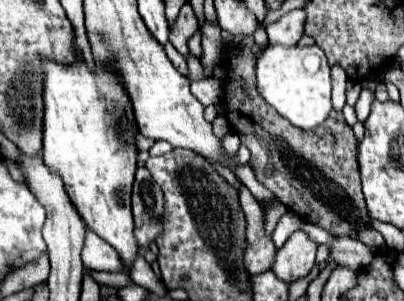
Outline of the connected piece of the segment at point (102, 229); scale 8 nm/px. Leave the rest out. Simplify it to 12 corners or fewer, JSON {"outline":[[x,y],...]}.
{"outline":[[44,62],[44,158],[136,260],[136,142],[114,72]]}

